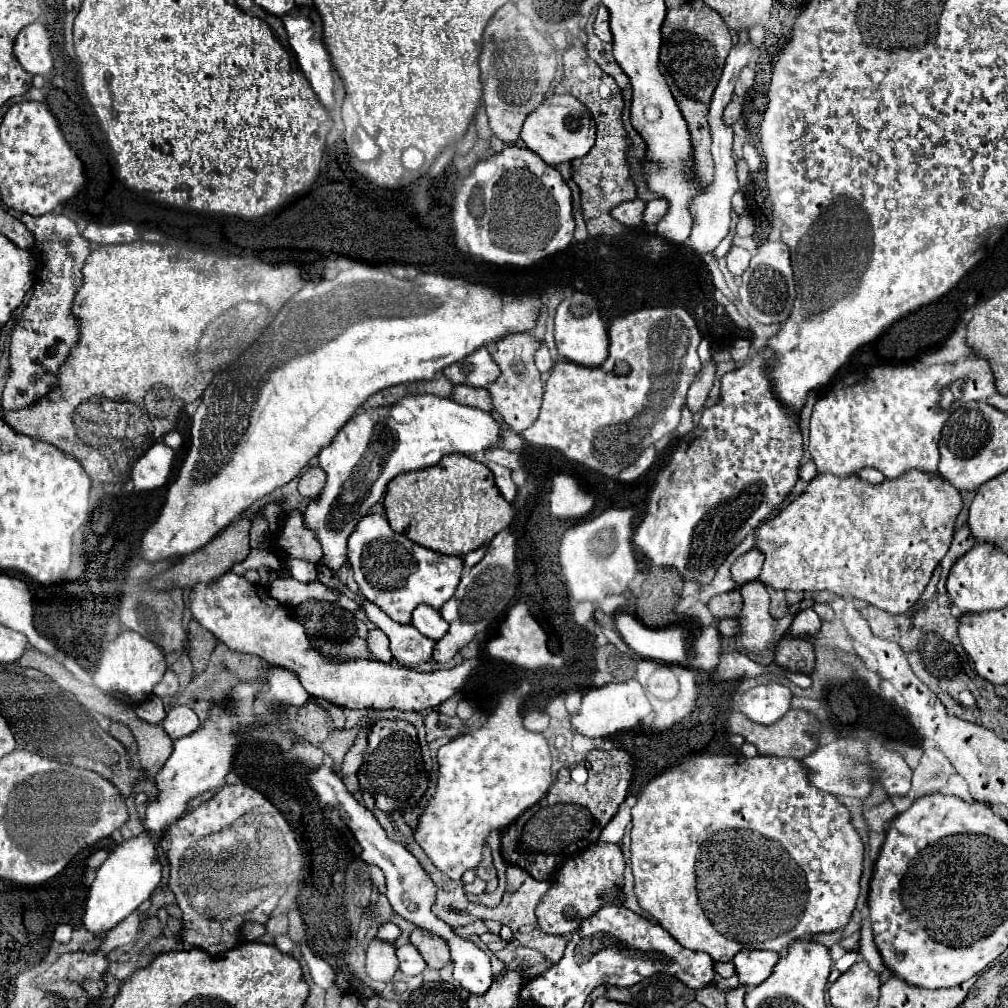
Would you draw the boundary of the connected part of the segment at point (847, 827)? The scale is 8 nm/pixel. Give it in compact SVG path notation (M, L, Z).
M698 753L692 759L660 773L646 787L654 791L640 791L638 803L632 807L632 843L630 843L630 863L634 873L634 889L640 907L654 915L660 925L686 949L706 951L714 961L732 961L734 955L742 949L770 949L780 955L788 953L788 947L796 939L804 939L818 933L832 933L848 925L852 911L860 893L860 875L864 859L864 843L852 825L852 815L838 801L836 795L830 795L814 787L808 779L808 769L802 761L790 757L770 757L756 755L752 759L742 755L706 755Z

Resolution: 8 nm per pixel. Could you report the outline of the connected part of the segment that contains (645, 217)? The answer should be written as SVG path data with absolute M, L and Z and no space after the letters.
M654 199L654 201L646 203L646 209L644 209L644 213L642 213L642 221L648 223L648 225L656 225L664 211L666 211L666 201Z

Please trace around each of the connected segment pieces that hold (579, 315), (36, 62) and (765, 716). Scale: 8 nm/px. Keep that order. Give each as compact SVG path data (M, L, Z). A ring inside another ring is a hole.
M572 293L570 297L566 297L556 309L554 323L556 323L556 331L554 331L556 347L564 359L588 367L596 367L604 361L604 357L608 355L608 331L606 331L606 323L600 317L598 301L592 295Z
M38 21L26 25L14 43L14 53L22 67L32 75L46 75L52 65L52 41L46 27Z
M780 683L758 685L742 695L742 705L738 707L748 719L770 725L778 721L786 711L790 711L792 691Z

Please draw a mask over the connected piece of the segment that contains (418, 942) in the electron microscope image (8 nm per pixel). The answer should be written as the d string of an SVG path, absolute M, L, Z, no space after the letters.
M414 929L412 935L410 935L410 941L418 947L418 951L426 959L428 967L442 969L450 961L448 943L442 937L434 935L434 933L426 931L426 929Z

